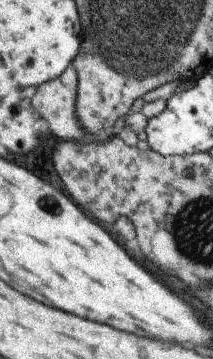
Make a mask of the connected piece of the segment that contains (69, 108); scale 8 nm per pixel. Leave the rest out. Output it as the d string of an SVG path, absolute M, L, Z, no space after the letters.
M72 64L56 78L37 86L32 108L50 126L56 138L80 143L96 143L104 140L83 130L75 113L77 97L77 72Z

